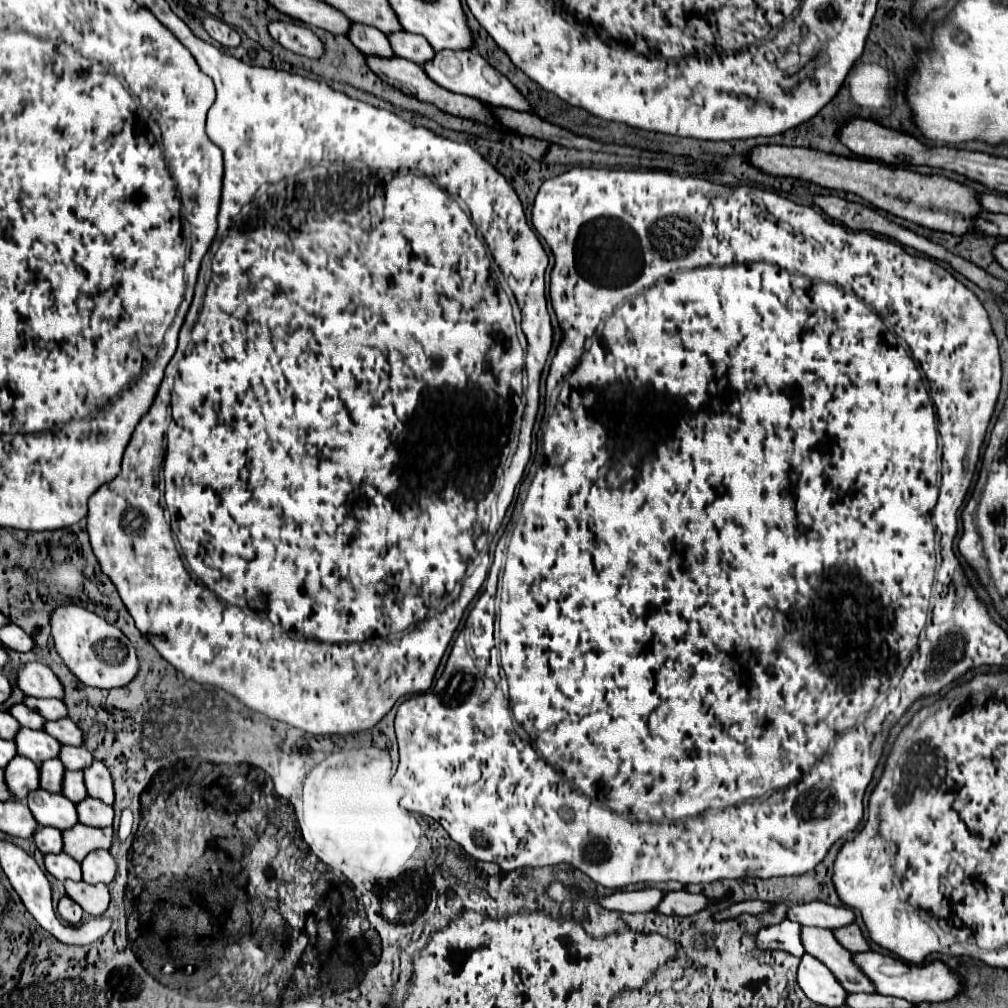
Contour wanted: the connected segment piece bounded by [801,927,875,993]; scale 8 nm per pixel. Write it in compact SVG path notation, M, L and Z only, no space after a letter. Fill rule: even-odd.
M801 927L801 943L809 955L817 957L831 973L835 973L835 979L847 993L875 993L871 981L855 969L851 953L837 943L831 929Z

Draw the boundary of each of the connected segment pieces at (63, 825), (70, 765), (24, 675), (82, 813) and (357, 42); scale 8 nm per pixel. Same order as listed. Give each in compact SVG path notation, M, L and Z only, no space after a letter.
M35 789L27 795L27 803L39 825L51 825L63 831L77 823L75 803L67 801L67 797L63 797L61 793L47 793L45 789Z
M61 745L59 751L59 761L63 761L63 765L67 769L85 769L93 757L85 747L71 747L71 745Z
M23 663L17 669L17 687L31 697L63 697L63 687L59 679L47 665Z
M85 797L77 805L77 813L79 813L79 821L83 821L85 825L91 825L91 827L109 827L109 825L113 825L113 807L105 805L99 799Z
M351 23L351 29L347 31L347 39L351 39L351 43L361 53L371 53L371 55L381 55L381 57L393 55L387 37L383 33L379 33L379 29L371 29L369 25Z

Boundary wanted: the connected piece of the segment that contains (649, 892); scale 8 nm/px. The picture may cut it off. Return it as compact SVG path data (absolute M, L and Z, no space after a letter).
M641 889L641 891L615 891L605 897L597 897L595 901L609 911L625 911L625 913L641 913L655 911L655 905L661 901L665 893L659 889Z

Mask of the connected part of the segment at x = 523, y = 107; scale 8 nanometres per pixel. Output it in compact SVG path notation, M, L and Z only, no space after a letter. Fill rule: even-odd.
M451 49L437 51L435 57L427 65L423 65L423 69L437 85L443 85L443 89L451 89L453 93L479 97L479 101L487 101L487 103L501 105L501 107L511 107L517 111L531 111L527 99L509 83L509 79L503 77L499 71L495 71L475 51L463 51L463 49L461 51L451 51Z

